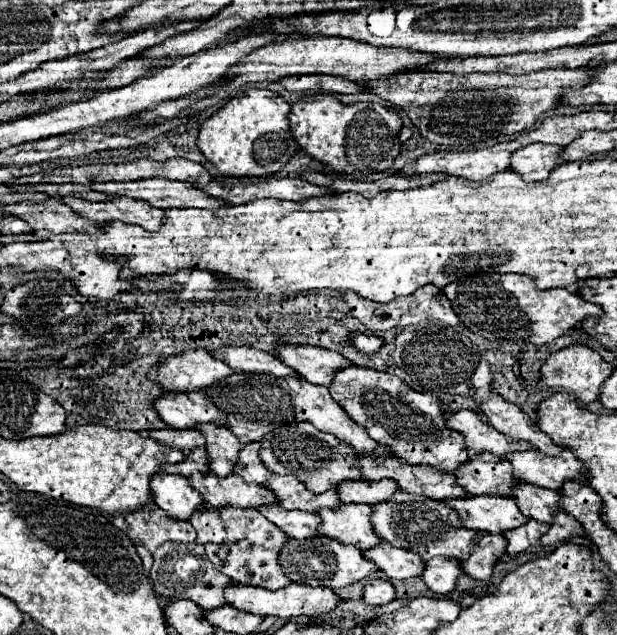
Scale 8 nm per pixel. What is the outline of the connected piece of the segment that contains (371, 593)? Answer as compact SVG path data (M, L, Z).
M386 579L368 581L364 587L364 601L370 605L386 605L396 599L396 589Z

